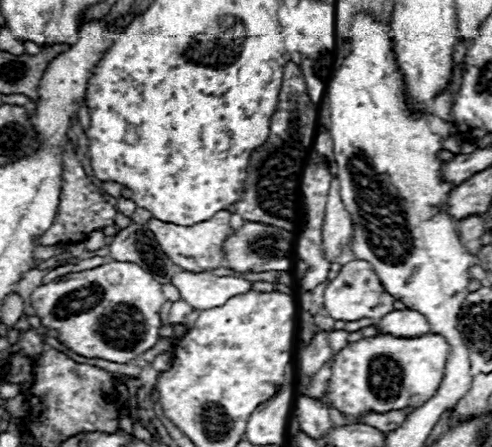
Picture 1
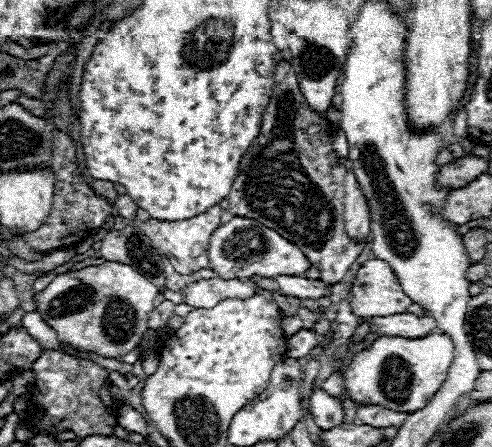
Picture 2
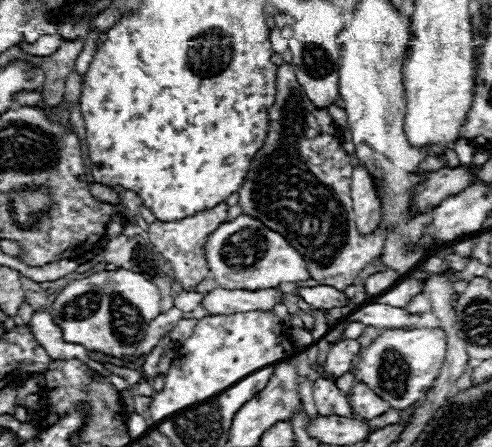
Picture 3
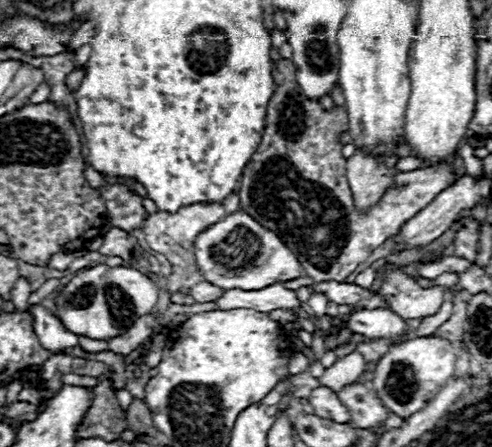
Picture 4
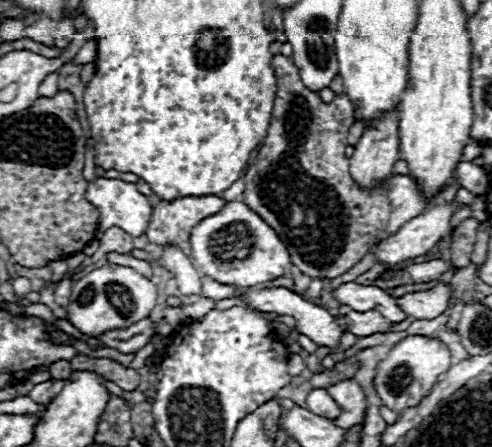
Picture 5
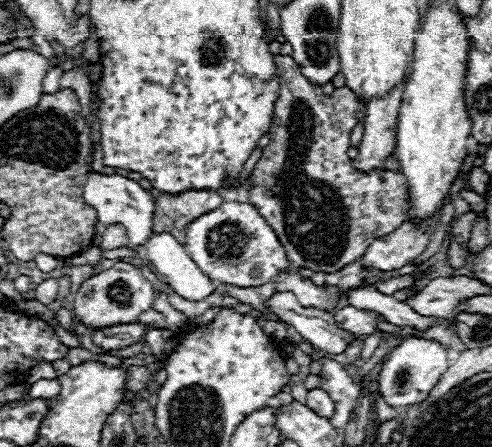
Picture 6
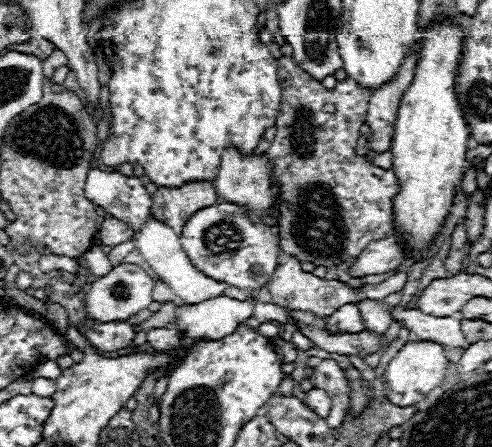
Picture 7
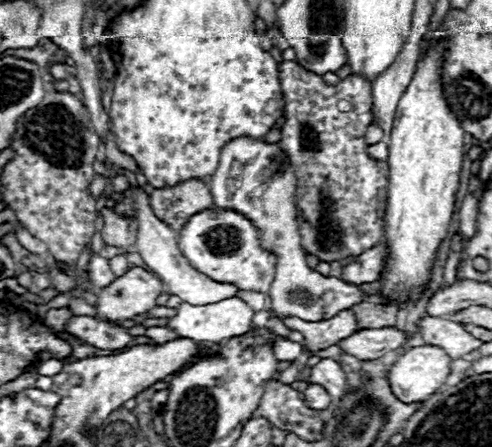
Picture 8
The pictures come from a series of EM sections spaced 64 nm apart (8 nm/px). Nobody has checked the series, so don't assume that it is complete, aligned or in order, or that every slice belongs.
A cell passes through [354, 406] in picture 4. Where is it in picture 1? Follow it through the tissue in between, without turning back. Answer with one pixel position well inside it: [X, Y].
[389, 423]

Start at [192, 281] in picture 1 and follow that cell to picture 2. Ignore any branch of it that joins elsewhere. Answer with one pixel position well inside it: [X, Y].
[205, 294]

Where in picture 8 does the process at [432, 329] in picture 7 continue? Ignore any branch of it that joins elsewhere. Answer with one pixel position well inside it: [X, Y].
[453, 339]

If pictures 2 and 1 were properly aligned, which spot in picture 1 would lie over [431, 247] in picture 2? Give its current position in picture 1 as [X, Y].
[421, 247]

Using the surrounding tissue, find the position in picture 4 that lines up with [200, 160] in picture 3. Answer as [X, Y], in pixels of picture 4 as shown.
[197, 158]

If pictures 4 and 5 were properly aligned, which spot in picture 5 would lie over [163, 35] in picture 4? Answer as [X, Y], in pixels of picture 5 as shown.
[168, 32]

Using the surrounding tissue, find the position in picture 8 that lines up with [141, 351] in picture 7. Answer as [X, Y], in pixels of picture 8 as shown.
[143, 351]

